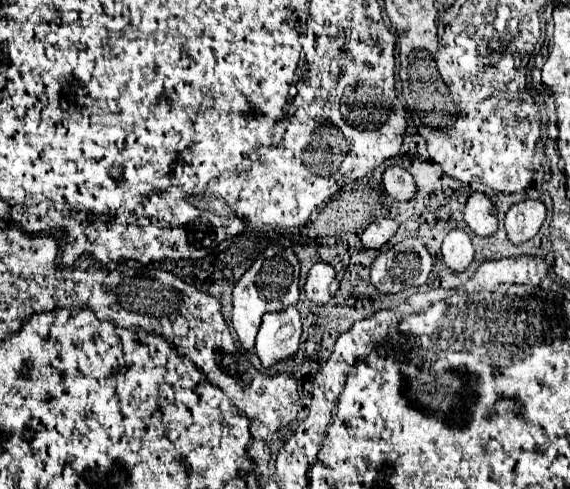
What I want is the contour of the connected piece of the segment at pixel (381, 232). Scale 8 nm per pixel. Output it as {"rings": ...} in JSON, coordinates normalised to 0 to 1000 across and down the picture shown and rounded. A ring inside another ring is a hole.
{"rings":[[[663,448],[646,460],[646,468],[635,476],[635,501],[642,509],[670,509],[688,481],[695,476],[698,456],[691,448]]]}

